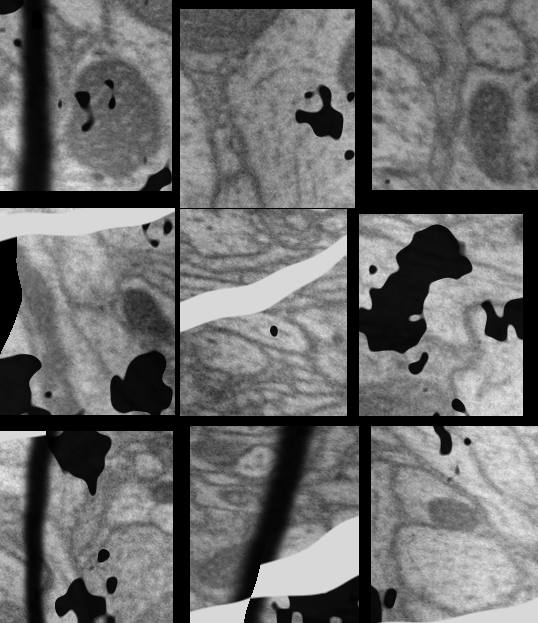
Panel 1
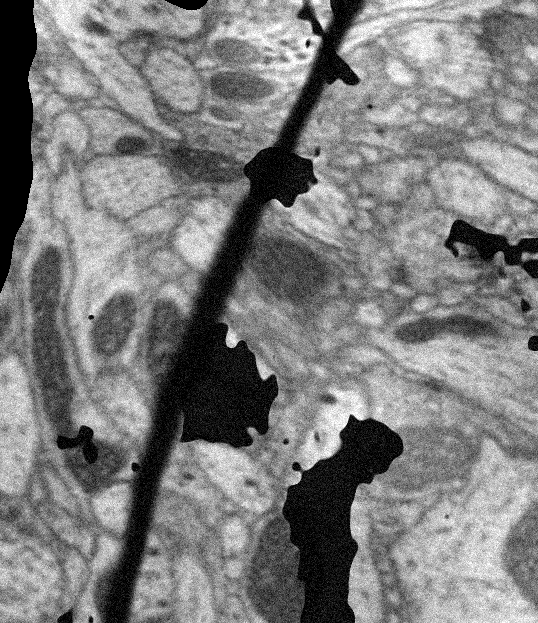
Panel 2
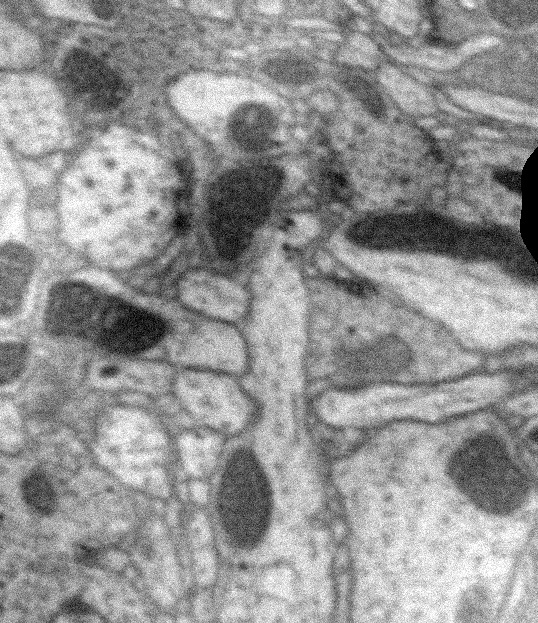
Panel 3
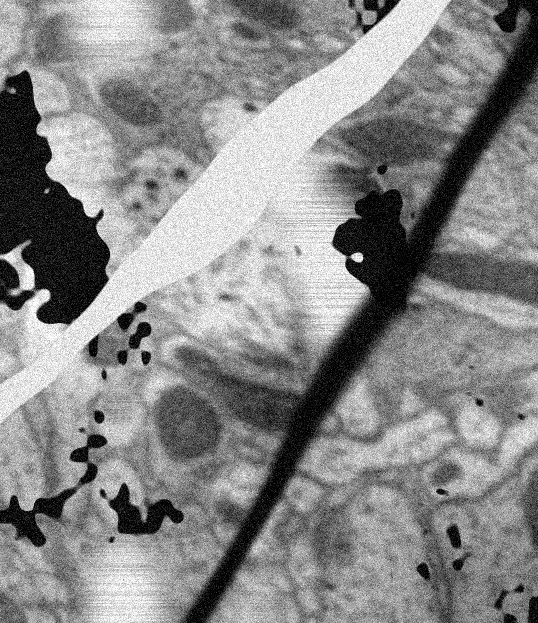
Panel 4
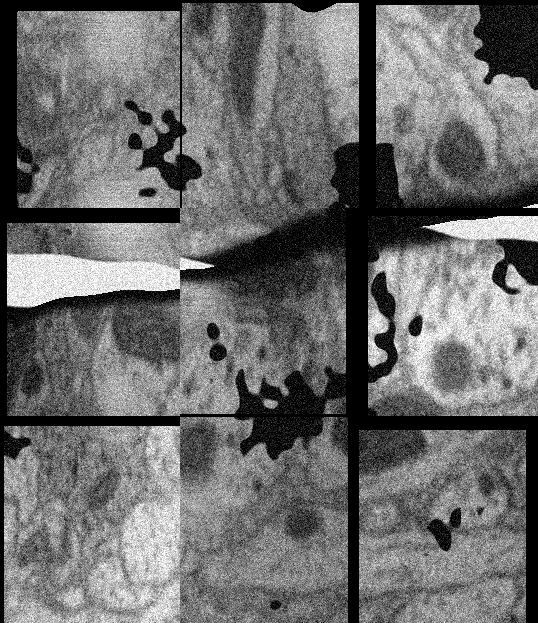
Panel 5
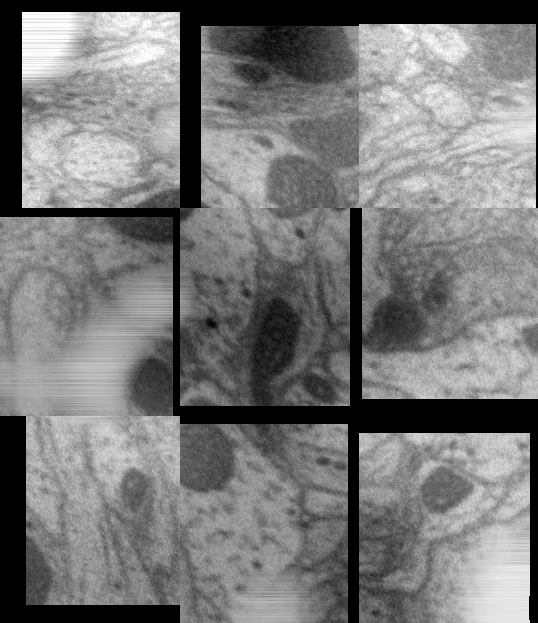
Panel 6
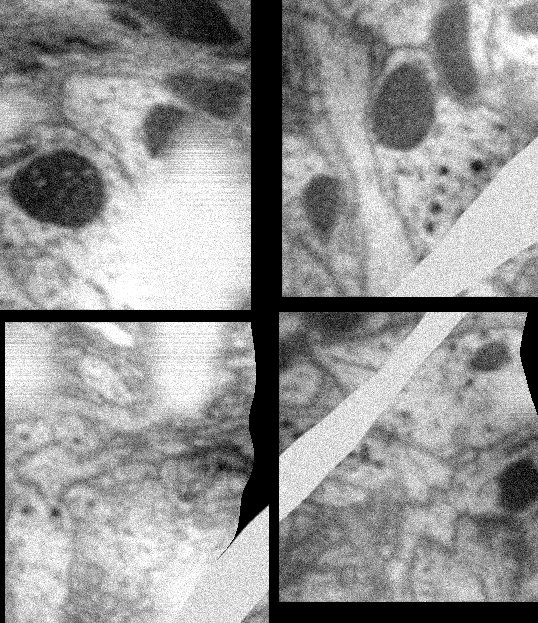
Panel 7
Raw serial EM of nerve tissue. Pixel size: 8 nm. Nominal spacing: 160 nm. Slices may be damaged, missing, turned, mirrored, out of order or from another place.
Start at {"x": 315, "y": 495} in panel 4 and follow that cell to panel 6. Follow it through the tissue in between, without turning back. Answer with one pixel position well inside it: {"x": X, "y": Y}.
{"x": 320, "y": 503}

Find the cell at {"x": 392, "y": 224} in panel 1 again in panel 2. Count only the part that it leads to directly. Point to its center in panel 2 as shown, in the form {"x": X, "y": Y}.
{"x": 499, "y": 307}

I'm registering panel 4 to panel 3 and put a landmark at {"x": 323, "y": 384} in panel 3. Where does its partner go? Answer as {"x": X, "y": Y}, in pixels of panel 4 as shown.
{"x": 398, "y": 421}

